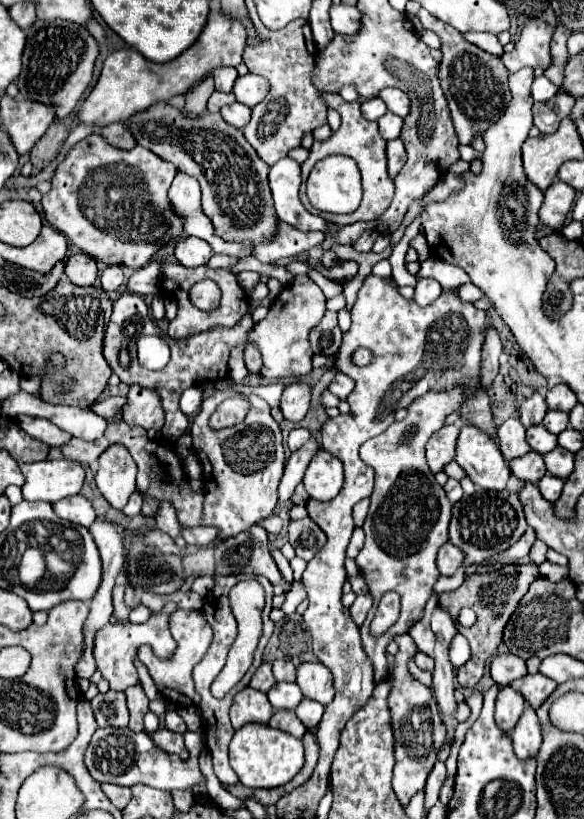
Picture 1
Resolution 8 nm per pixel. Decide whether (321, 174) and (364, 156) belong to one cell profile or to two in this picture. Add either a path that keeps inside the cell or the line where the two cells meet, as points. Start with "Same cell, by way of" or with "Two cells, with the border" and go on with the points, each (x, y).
Two cells, with the border (308, 179), (310, 171), (316, 166), (316, 163), (330, 155), (345, 155), (354, 159), (358, 164), (364, 190), (360, 206), (350, 214), (325, 213)

